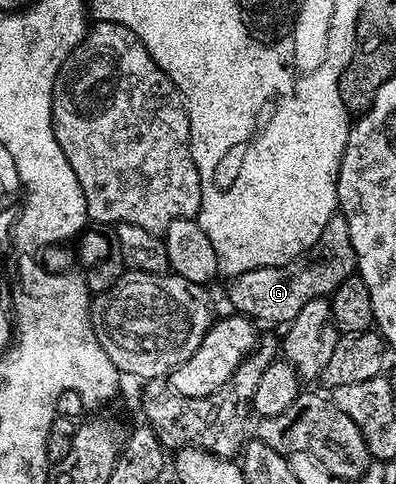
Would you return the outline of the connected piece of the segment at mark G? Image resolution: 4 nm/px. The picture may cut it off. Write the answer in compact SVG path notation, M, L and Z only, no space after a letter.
M336 213L310 251L280 267L262 267L234 276L227 295L238 314L255 321L260 319L263 323L287 325L301 309L305 309L305 305L309 305L309 301L330 296L355 270L355 250L349 237L349 225L342 214Z

